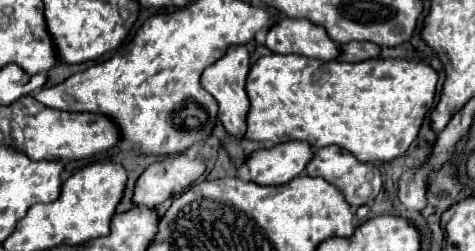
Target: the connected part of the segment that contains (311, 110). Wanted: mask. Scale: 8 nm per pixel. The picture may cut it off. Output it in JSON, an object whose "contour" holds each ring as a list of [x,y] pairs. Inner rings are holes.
{"contour":[[[267,55],[247,75],[251,111],[245,137],[269,145],[293,139],[309,141],[317,151],[307,165],[307,175],[323,177],[341,193],[345,191],[345,199],[355,209],[373,201],[381,189],[381,173],[371,161],[401,157],[417,139],[427,105],[431,107],[435,99],[437,79],[437,71],[419,61],[379,57],[361,63],[323,63],[301,55]],[[363,183],[371,185],[369,197],[357,195]]]}

